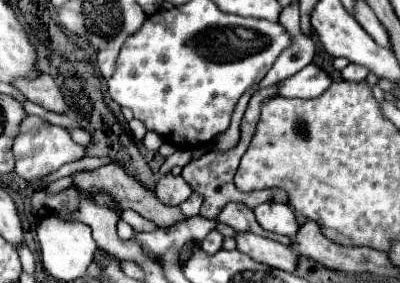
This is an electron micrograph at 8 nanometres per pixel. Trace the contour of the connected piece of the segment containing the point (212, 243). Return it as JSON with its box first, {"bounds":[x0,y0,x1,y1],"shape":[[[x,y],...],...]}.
{"bounds":[200,230,222,254],"shape":[[[212,230],[202,242],[200,242],[200,248],[204,250],[204,252],[208,252],[208,254],[214,254],[214,252],[218,252],[220,248],[222,248],[222,236],[216,232],[216,230]]]}

